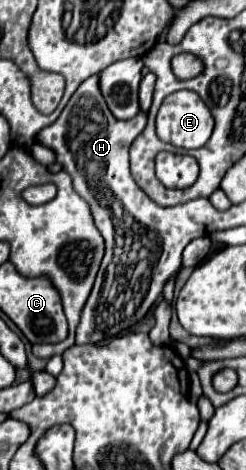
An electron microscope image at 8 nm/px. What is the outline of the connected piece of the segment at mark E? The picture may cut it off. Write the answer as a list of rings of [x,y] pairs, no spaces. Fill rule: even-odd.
[[[180,90],[164,98],[156,116],[160,140],[178,148],[200,148],[208,142],[214,120],[196,92]]]

